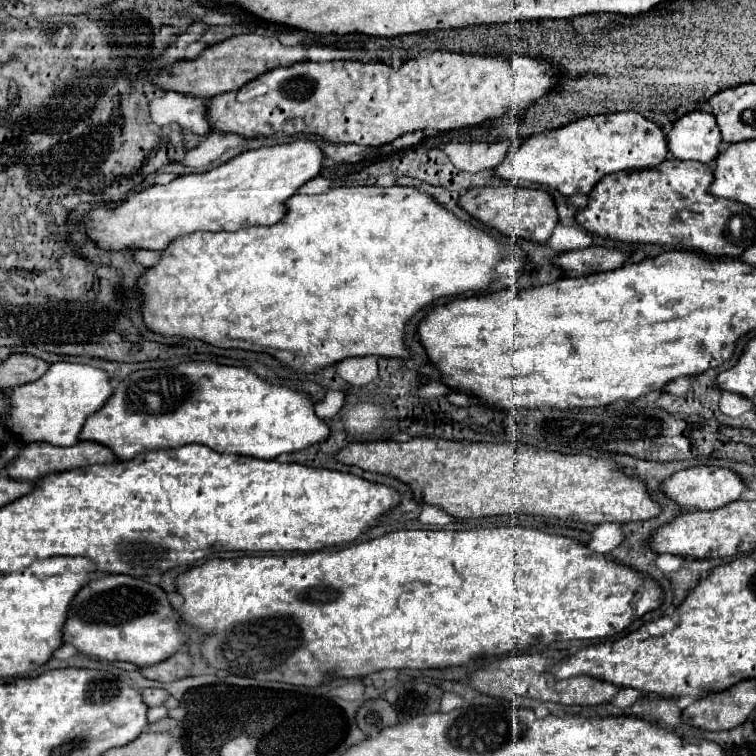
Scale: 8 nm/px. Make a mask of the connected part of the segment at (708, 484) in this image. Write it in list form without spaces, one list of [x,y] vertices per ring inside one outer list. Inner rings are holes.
[[[702,465],[702,467],[692,467],[686,471],[678,471],[674,475],[670,475],[664,481],[664,493],[674,499],[676,503],[680,503],[684,509],[686,507],[696,507],[700,511],[712,511],[718,507],[724,507],[732,501],[738,501],[740,495],[748,489],[748,483],[742,479],[742,475],[738,475],[732,469],[724,469],[724,467],[712,467],[712,465]]]

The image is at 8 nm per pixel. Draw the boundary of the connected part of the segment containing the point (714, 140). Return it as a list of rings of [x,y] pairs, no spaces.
[[[692,111],[688,115],[684,115],[682,119],[678,119],[672,127],[672,131],[668,133],[668,149],[676,159],[692,159],[692,161],[700,161],[710,165],[722,147],[722,133],[718,129],[718,123],[714,121],[714,115],[710,111]]]

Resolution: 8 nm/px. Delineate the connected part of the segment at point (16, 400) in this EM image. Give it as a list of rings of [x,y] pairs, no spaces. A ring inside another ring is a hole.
[[[54,363],[38,381],[12,389],[12,409],[6,411],[6,419],[10,429],[20,433],[28,443],[44,441],[50,445],[74,445],[80,441],[86,419],[106,405],[112,391],[110,377],[104,369],[82,363]]]

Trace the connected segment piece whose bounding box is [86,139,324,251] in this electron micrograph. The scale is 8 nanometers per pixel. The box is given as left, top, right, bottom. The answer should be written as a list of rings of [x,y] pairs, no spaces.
[[[298,139],[286,145],[272,145],[272,147],[260,147],[254,151],[244,151],[232,161],[214,167],[206,173],[192,173],[192,175],[182,175],[174,179],[168,185],[152,185],[144,189],[138,195],[128,197],[122,205],[116,209],[108,207],[96,207],[90,211],[90,217],[86,219],[88,235],[94,239],[100,247],[104,249],[124,249],[124,247],[134,247],[134,249],[156,249],[164,251],[176,237],[190,235],[196,231],[238,231],[244,227],[252,225],[274,225],[278,223],[288,207],[286,201],[306,183],[312,181],[322,173],[322,163],[324,163],[324,151],[318,147],[314,139]]]

